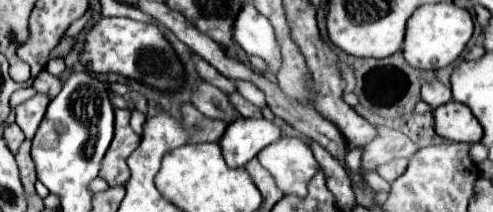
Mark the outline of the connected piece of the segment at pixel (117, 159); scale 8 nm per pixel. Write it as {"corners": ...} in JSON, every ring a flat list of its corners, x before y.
{"corners":[[115,110,115,138,103,158,101,176,109,182,109,186,123,186,129,180,127,158,137,150,139,136,129,126,131,112]]}

